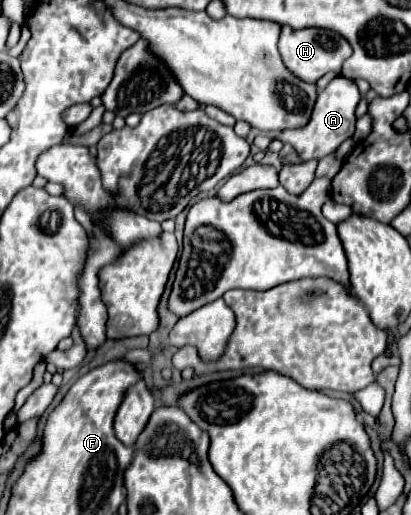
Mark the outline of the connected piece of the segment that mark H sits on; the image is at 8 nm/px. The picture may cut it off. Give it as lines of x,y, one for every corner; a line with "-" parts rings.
283,25
281,37
279,37
279,53
283,57
285,67
293,75
297,75
303,81
315,83
329,71
335,71
335,73
341,71
343,61
351,55
351,45
335,31
327,31
327,29
299,29
299,31
295,31
295,29

